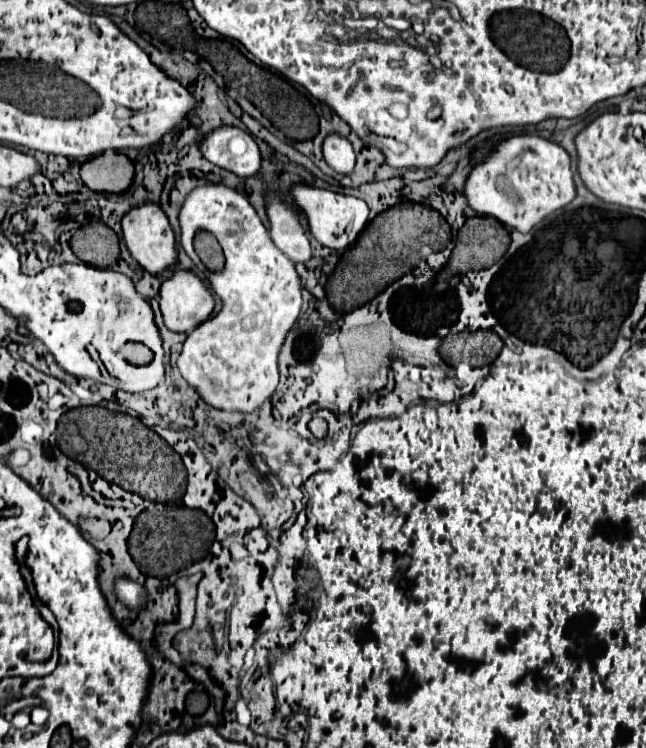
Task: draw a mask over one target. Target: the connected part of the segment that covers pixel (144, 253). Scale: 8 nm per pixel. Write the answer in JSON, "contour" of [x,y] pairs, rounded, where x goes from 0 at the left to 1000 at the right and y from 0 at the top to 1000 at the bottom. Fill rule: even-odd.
{"contour":[[[224,269],[224,271],[200,279],[187,293],[187,303],[190,303],[190,320],[193,320],[197,333],[203,336],[203,341],[215,349],[215,354],[224,362],[249,365],[255,357],[271,352],[271,346],[274,346],[271,314],[268,314],[259,287],[252,285],[252,279],[243,271]]]}

